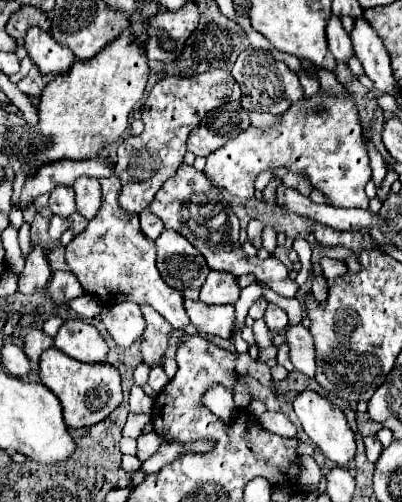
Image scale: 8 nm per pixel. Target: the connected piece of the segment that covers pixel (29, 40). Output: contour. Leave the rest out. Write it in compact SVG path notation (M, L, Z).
M36 26L26 32L24 48L28 50L28 56L40 74L66 74L74 64L72 50L56 44L48 32Z

